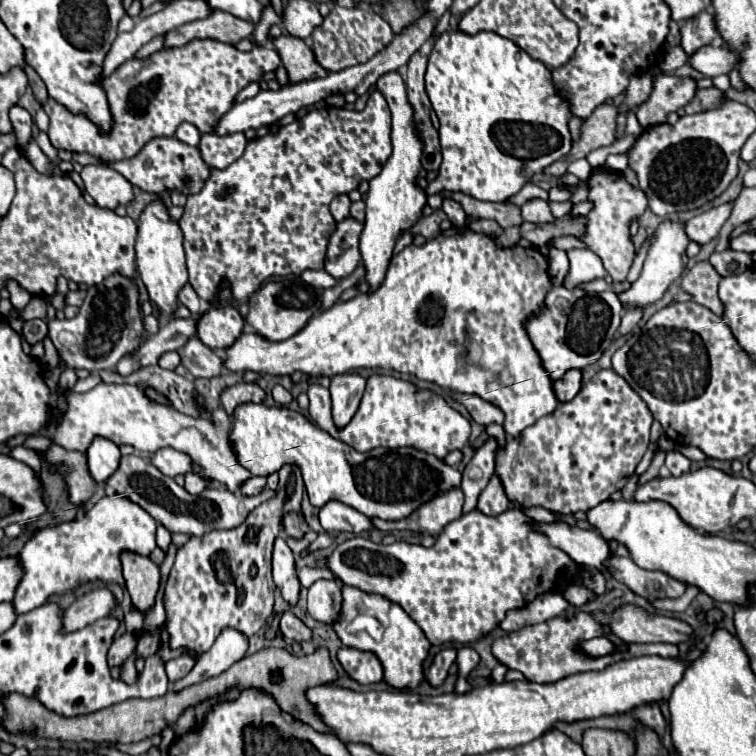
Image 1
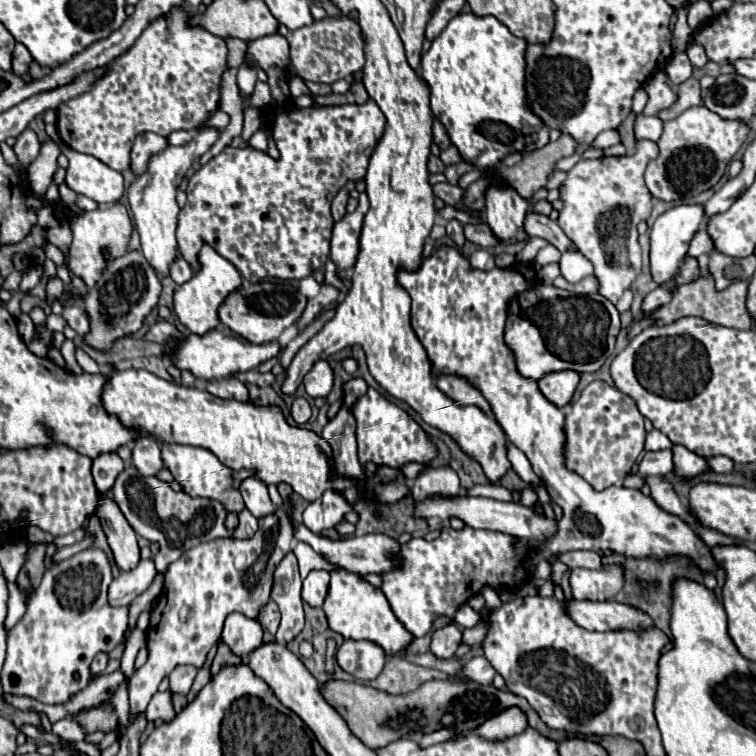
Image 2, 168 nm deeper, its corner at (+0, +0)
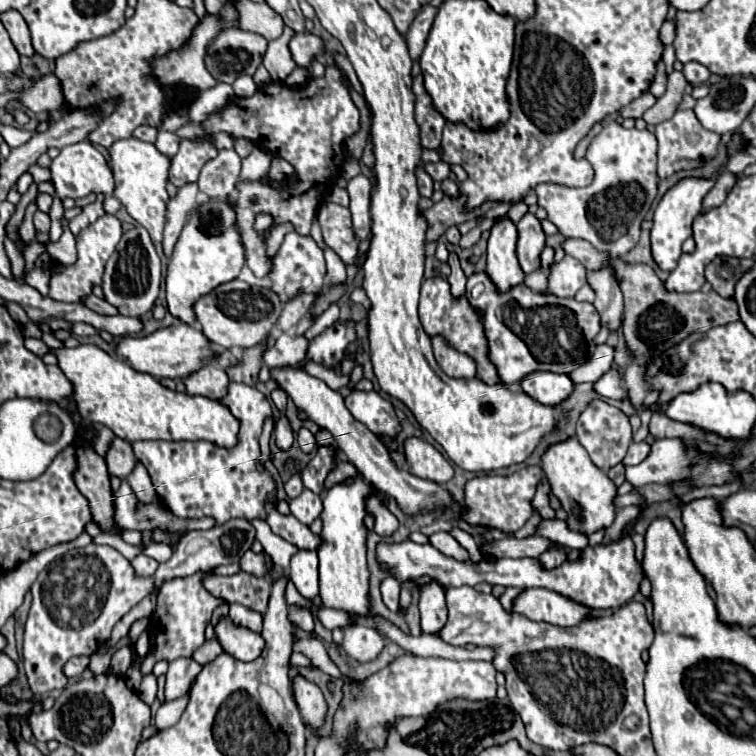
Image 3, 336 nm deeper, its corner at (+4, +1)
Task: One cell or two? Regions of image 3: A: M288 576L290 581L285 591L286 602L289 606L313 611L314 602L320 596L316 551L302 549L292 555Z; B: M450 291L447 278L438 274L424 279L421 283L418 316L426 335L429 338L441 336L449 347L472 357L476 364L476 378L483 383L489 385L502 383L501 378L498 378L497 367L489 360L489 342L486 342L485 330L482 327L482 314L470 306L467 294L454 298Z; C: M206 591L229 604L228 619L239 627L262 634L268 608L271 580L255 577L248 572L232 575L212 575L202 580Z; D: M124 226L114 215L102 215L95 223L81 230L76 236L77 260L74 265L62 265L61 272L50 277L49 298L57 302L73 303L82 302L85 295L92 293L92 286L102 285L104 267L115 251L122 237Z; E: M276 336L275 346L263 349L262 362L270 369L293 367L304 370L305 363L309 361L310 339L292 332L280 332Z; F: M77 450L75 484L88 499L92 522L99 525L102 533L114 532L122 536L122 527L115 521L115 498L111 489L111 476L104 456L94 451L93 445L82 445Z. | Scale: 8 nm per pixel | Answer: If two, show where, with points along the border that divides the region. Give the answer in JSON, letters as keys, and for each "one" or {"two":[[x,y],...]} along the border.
{"A":{"two":[[290,580],[305,597],[311,598],[314,601]]},"B":"one","C":{"two":[[229,604],[231,602],[239,602],[248,608],[256,610],[263,616]]},"D":"one","E":"one","F":"one"}

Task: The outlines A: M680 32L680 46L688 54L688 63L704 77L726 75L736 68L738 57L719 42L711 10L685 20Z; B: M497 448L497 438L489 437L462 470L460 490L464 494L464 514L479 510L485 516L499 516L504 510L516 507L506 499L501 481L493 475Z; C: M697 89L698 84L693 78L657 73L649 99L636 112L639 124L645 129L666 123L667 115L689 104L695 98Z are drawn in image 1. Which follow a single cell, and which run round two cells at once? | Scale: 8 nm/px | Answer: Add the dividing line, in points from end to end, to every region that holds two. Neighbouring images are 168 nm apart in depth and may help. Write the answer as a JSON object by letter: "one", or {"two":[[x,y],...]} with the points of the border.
{"A":{"two":[[718,42],[707,43],[688,55]]},"B":{"two":[[493,476],[480,492],[475,506],[476,509]]},"C":"one"}

